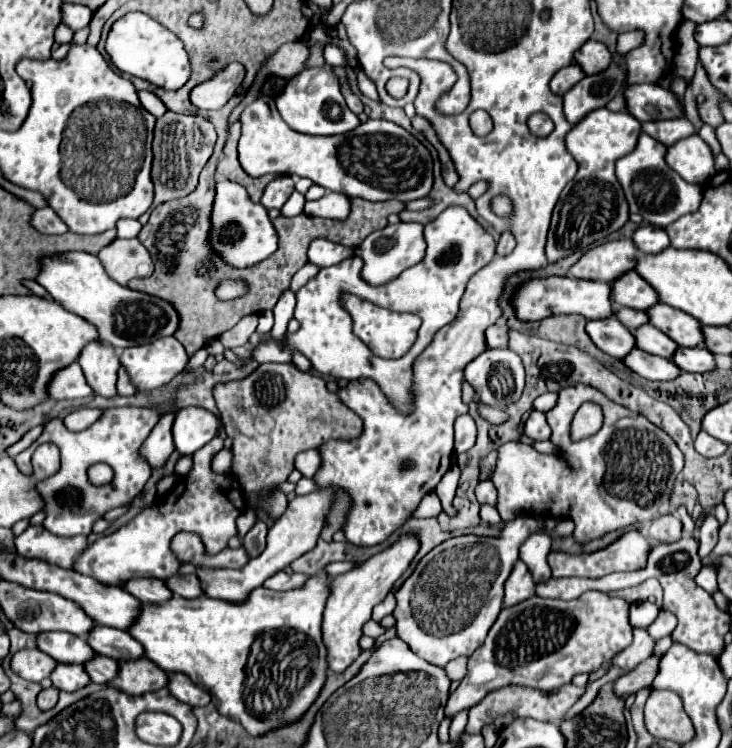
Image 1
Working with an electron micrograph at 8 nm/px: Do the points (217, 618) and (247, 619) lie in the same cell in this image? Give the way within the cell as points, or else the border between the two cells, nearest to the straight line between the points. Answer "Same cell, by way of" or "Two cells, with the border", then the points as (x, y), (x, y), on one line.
Same cell, by way of (222, 628)

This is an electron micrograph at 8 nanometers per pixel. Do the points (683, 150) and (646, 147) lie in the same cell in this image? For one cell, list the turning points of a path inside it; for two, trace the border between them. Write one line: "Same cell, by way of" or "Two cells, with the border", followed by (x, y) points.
Two cells, with the border (667, 147), (665, 162), (667, 162), (669, 168), (677, 172), (685, 182), (703, 186)

